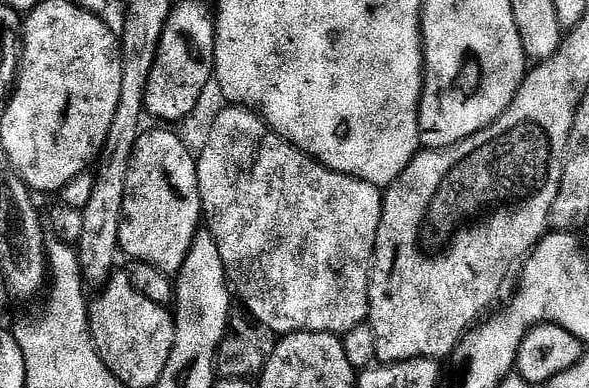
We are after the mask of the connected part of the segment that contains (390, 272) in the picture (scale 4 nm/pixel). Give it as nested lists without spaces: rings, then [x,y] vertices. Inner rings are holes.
[[[475,132],[463,140],[458,140],[455,144],[450,144],[447,148],[420,148],[420,150],[415,153],[413,160],[407,164],[406,170],[401,175],[394,176],[389,182],[389,186],[384,188],[384,221],[379,228],[374,258],[371,260],[369,281],[367,323],[371,326],[375,338],[379,336],[379,321],[375,321],[375,317],[379,317],[379,309],[383,309],[383,305],[387,305],[387,301],[391,301],[391,281],[395,281],[395,265],[399,265],[399,253],[403,253],[403,249],[407,249],[407,245],[423,245],[423,233],[427,233],[427,221],[431,221],[431,209],[435,209],[435,197],[439,197],[439,193],[443,193],[444,178],[447,177],[453,167],[460,165],[465,158],[468,158],[471,154],[475,154],[478,149],[483,148],[486,144],[488,144],[488,142],[483,138],[483,132]]]

